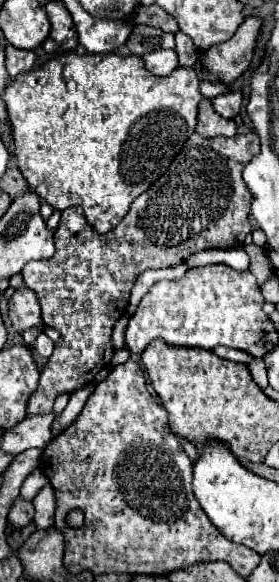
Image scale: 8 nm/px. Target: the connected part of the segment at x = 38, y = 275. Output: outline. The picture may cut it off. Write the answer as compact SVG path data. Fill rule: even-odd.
M192 134L184 148L178 152L170 168L156 180L144 194L140 194L122 222L108 234L98 234L86 222L82 208L62 210L58 228L54 230L56 254L50 260L30 262L22 270L24 284L32 288L42 306L42 322L56 328L62 338L56 344L52 356L44 370L40 370L40 380L36 392L28 400L26 414L46 414L52 412L52 404L58 394L72 394L78 388L94 382L96 374L110 364L114 346L110 342L112 326L126 312L130 300L130 288L140 272L150 268L170 268L188 260L194 252L202 250L226 250L242 246L246 234L252 232L250 226L250 204L252 192L242 180L244 166L260 152L258 134L236 134L232 138L204 138Z

